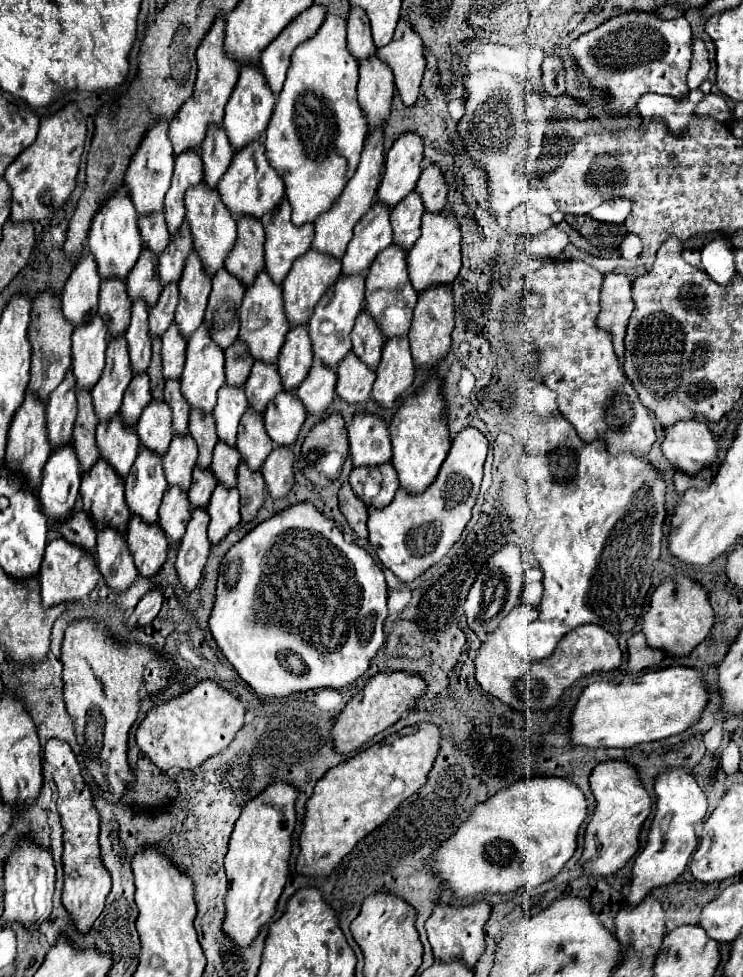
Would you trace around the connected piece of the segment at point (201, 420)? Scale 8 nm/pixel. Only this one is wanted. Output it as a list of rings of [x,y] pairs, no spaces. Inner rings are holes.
[[[190,413],[190,435],[198,443],[198,465],[202,469],[210,467],[212,463],[212,451],[218,441],[216,435],[216,421],[214,417],[202,417],[202,413]]]

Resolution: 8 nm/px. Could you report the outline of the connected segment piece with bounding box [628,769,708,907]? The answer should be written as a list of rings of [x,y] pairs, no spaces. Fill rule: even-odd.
[[[684,769],[664,771],[656,779],[654,787],[656,787],[656,795],[658,795],[656,819],[652,821],[652,829],[650,829],[650,835],[648,835],[648,845],[634,859],[634,869],[632,869],[634,879],[632,879],[632,889],[630,889],[630,897],[628,897],[628,903],[632,907],[638,905],[648,895],[650,889],[654,889],[658,885],[668,885],[682,875],[688,861],[692,859],[692,853],[696,851],[696,845],[698,845],[696,825],[704,819],[706,805],[708,805],[706,795],[702,793],[702,789],[694,781],[694,777],[690,773],[686,773]],[[666,817],[670,819],[668,829],[662,831],[662,821]]]

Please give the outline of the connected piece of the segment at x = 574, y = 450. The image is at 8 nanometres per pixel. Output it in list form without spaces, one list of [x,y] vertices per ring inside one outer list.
[[[550,417],[550,419],[542,419],[538,425],[534,425],[534,429],[530,431],[530,437],[526,441],[526,453],[520,459],[520,469],[522,475],[526,479],[526,497],[530,503],[530,509],[534,511],[536,519],[540,521],[540,529],[538,535],[534,537],[534,545],[532,545],[532,555],[538,561],[542,573],[544,573],[544,597],[542,603],[538,607],[540,617],[538,621],[534,621],[528,629],[528,655],[532,661],[542,661],[544,657],[550,657],[552,651],[556,649],[558,641],[570,633],[572,629],[576,629],[578,625],[586,625],[586,623],[594,623],[604,627],[608,633],[612,635],[620,635],[622,631],[632,631],[640,613],[642,613],[642,605],[646,599],[646,593],[650,589],[650,575],[654,569],[654,561],[660,557],[660,543],[662,543],[662,527],[664,527],[664,517],[666,517],[666,507],[664,507],[664,491],[666,491],[666,483],[662,481],[660,473],[644,459],[636,459],[630,453],[622,453],[612,457],[606,449],[602,441],[594,441],[594,443],[582,443],[576,437],[574,427],[562,417]]]

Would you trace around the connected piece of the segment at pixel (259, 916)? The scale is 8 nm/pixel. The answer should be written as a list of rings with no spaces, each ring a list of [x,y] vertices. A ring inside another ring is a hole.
[[[274,781],[264,793],[256,795],[254,799],[246,801],[242,807],[242,813],[234,825],[234,831],[230,835],[230,845],[228,853],[224,859],[226,865],[226,875],[228,875],[228,905],[226,905],[226,917],[224,917],[224,931],[232,941],[238,945],[250,945],[254,937],[258,935],[260,927],[270,921],[270,917],[276,911],[276,901],[282,895],[284,883],[290,873],[290,853],[292,853],[292,831],[296,827],[296,799],[298,799],[298,789],[294,785],[288,785],[288,781]]]

